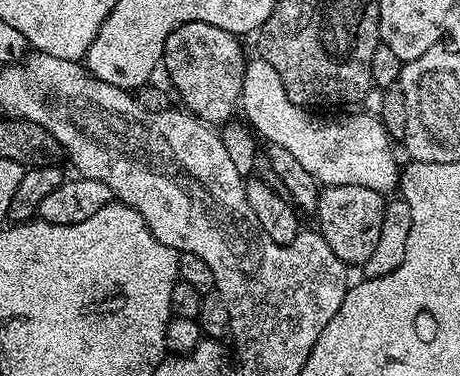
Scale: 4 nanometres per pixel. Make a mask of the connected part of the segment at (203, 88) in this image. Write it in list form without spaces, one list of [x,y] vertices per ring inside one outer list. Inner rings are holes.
[[[179,23],[178,27],[170,32],[168,41],[164,45],[161,66],[166,67],[170,74],[169,86],[182,98],[181,106],[195,119],[202,120],[207,125],[223,125],[235,118],[241,101],[241,85],[244,84],[245,67],[248,55],[242,52],[243,40],[237,35],[228,33],[224,29],[216,29],[216,25],[203,23]]]

